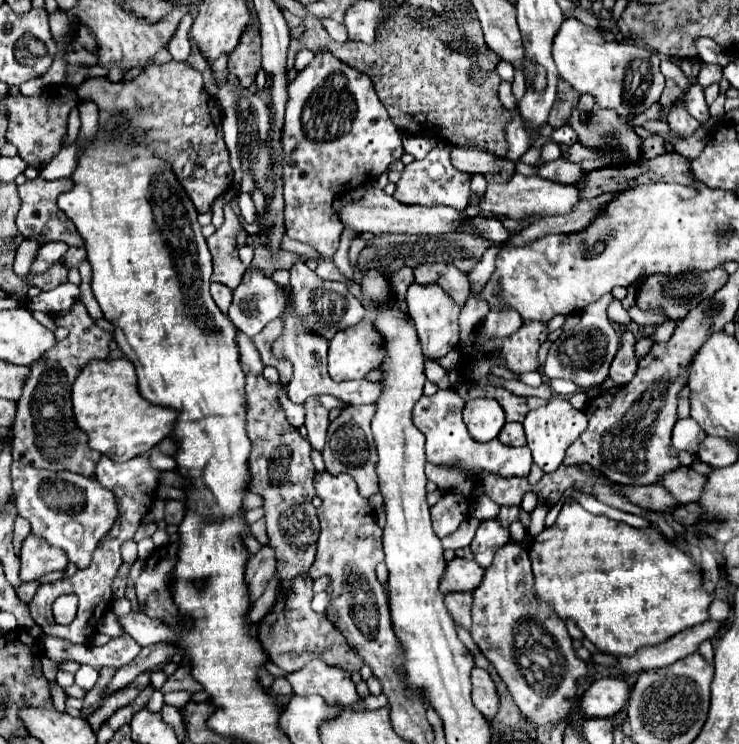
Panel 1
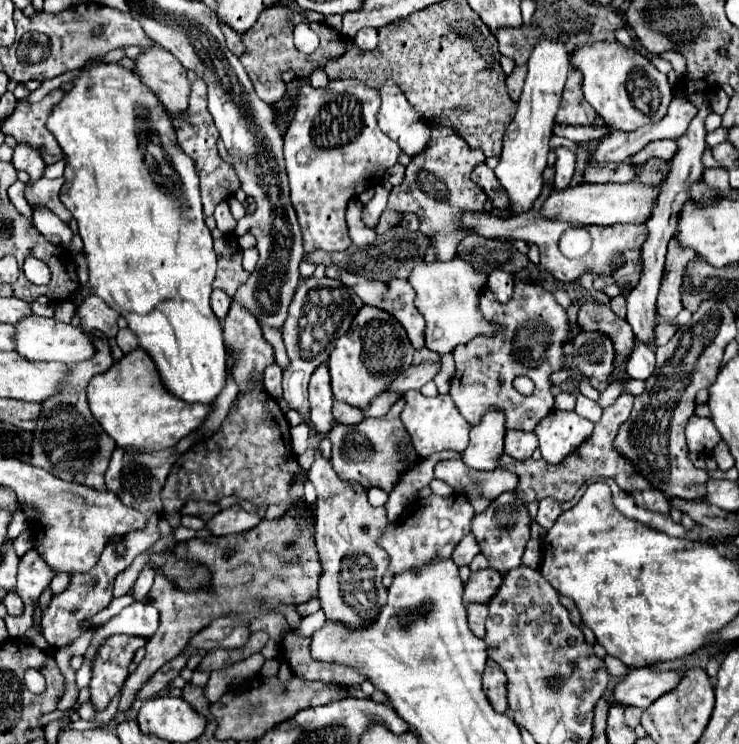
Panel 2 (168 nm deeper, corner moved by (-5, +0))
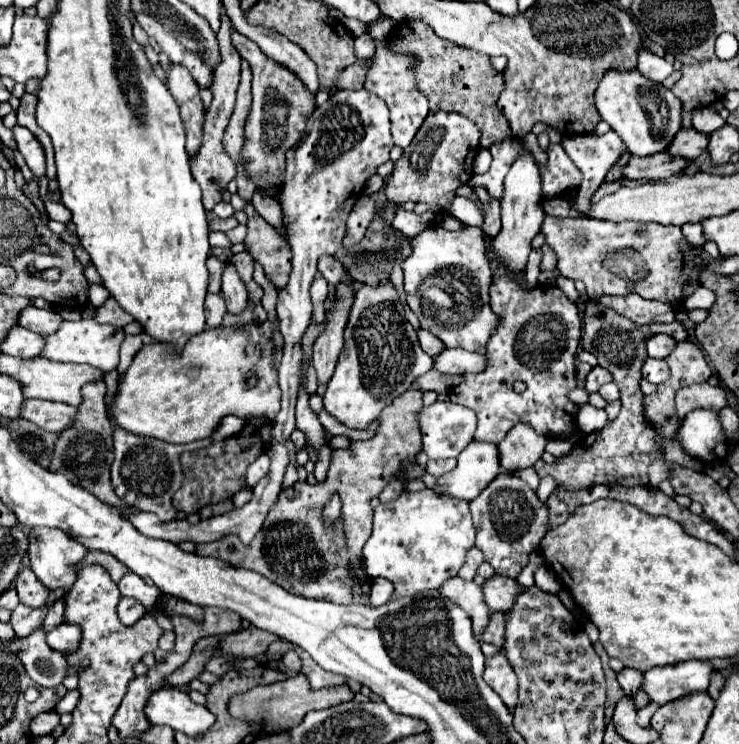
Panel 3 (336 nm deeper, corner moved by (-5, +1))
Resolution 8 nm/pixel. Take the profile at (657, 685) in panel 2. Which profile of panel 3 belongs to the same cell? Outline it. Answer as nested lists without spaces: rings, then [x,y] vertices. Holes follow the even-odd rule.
[[[684,661],[674,667],[656,667],[644,673],[642,689],[648,691],[652,703],[664,705],[690,693],[708,691],[714,671],[710,661]]]

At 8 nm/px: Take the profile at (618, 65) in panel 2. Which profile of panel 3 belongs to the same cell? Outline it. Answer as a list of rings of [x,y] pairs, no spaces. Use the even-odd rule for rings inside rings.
[[[608,71],[596,89],[596,107],[602,119],[620,135],[632,155],[648,157],[668,149],[670,141],[682,129],[682,101],[660,83],[654,83],[632,71]]]

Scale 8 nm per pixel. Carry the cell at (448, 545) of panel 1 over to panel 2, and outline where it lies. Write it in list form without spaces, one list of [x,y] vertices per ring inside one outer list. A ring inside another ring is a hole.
[[[472,534],[464,536],[458,546],[454,548],[452,552],[452,560],[458,564],[458,566],[468,566],[472,562],[472,558],[478,554],[478,542]]]

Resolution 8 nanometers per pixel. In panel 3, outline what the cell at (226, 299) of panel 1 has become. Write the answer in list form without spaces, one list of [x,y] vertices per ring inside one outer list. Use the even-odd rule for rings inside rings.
[[[208,293],[206,295],[206,327],[220,327],[222,325],[222,317],[226,313],[226,303],[220,295]]]

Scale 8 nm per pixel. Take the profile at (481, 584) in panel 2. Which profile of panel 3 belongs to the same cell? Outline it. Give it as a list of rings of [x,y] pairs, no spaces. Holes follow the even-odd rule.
[[[502,575],[488,579],[482,589],[484,589],[486,605],[492,611],[502,611],[502,613],[508,613],[508,609],[512,609],[512,605],[516,605],[516,597],[524,591],[516,583],[516,579],[502,577]]]

